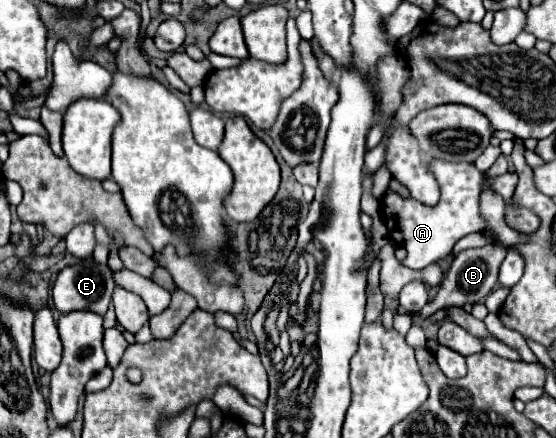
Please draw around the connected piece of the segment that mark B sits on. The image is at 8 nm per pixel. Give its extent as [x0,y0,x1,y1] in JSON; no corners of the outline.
[422,244,506,318]

